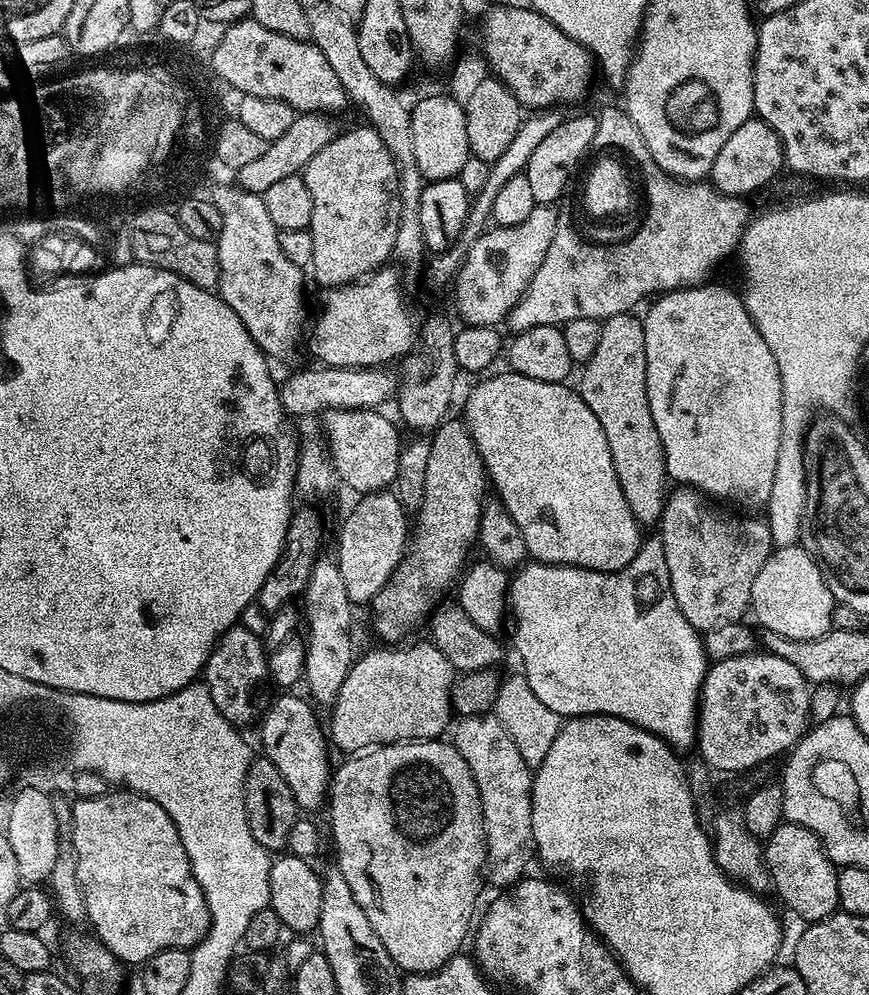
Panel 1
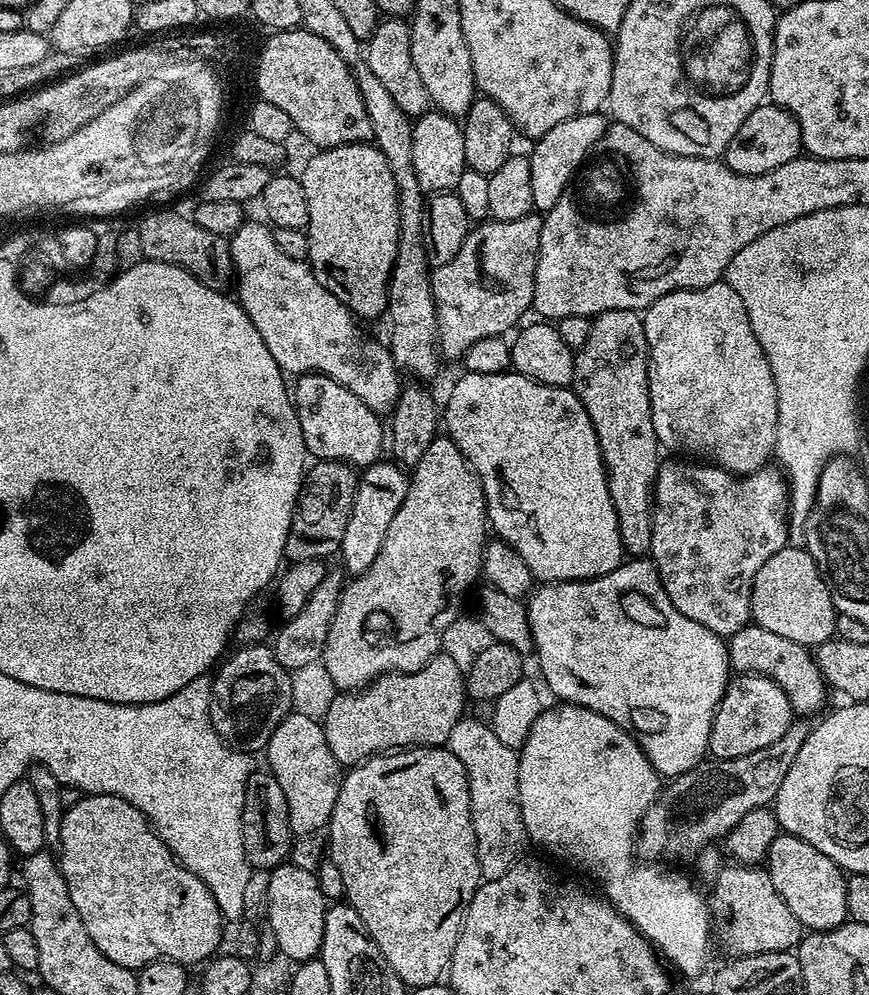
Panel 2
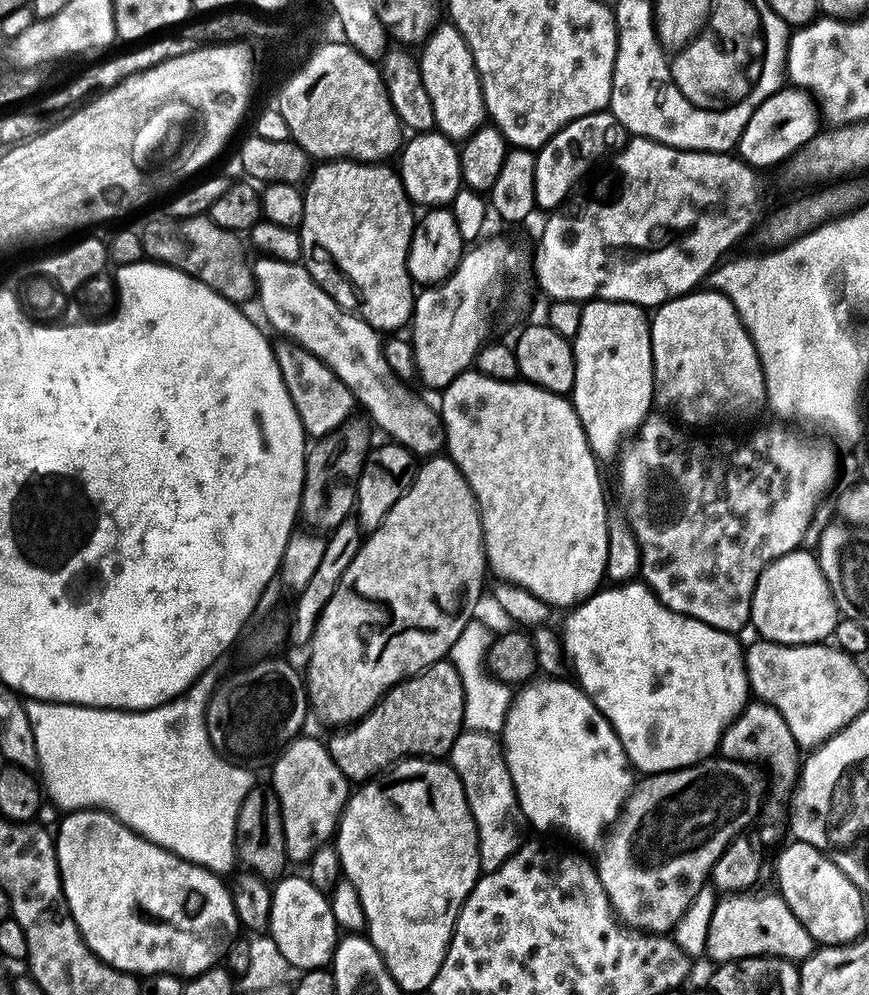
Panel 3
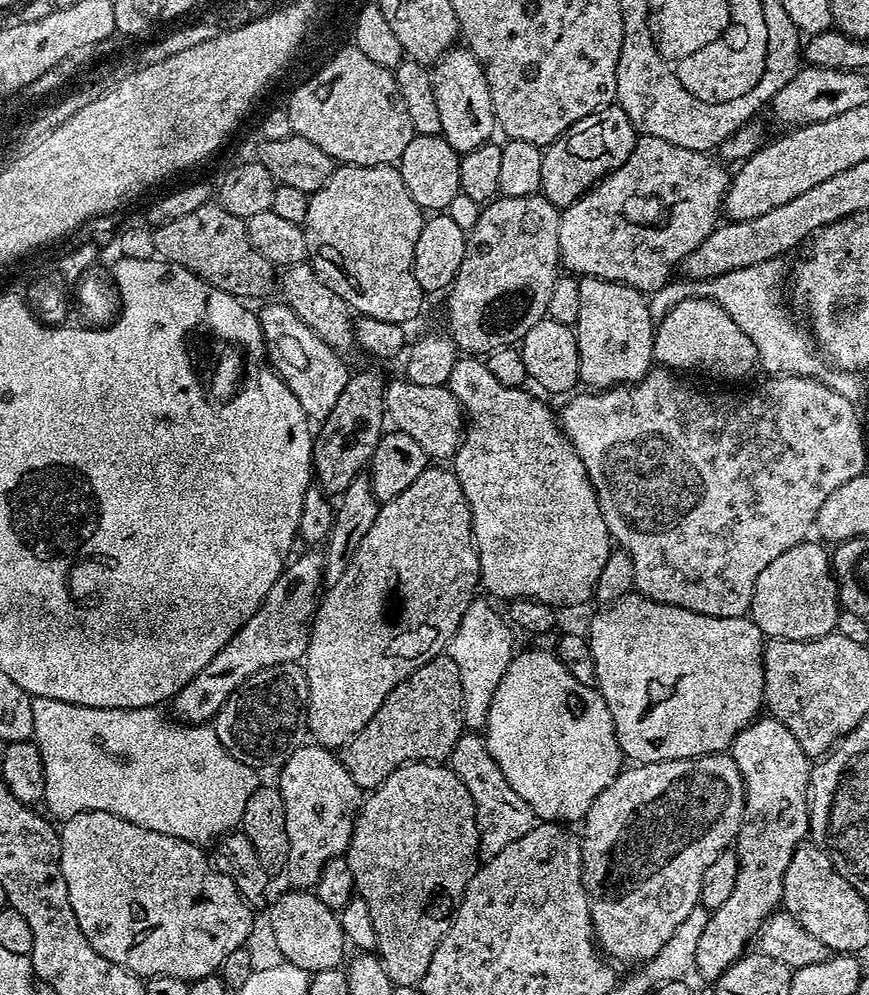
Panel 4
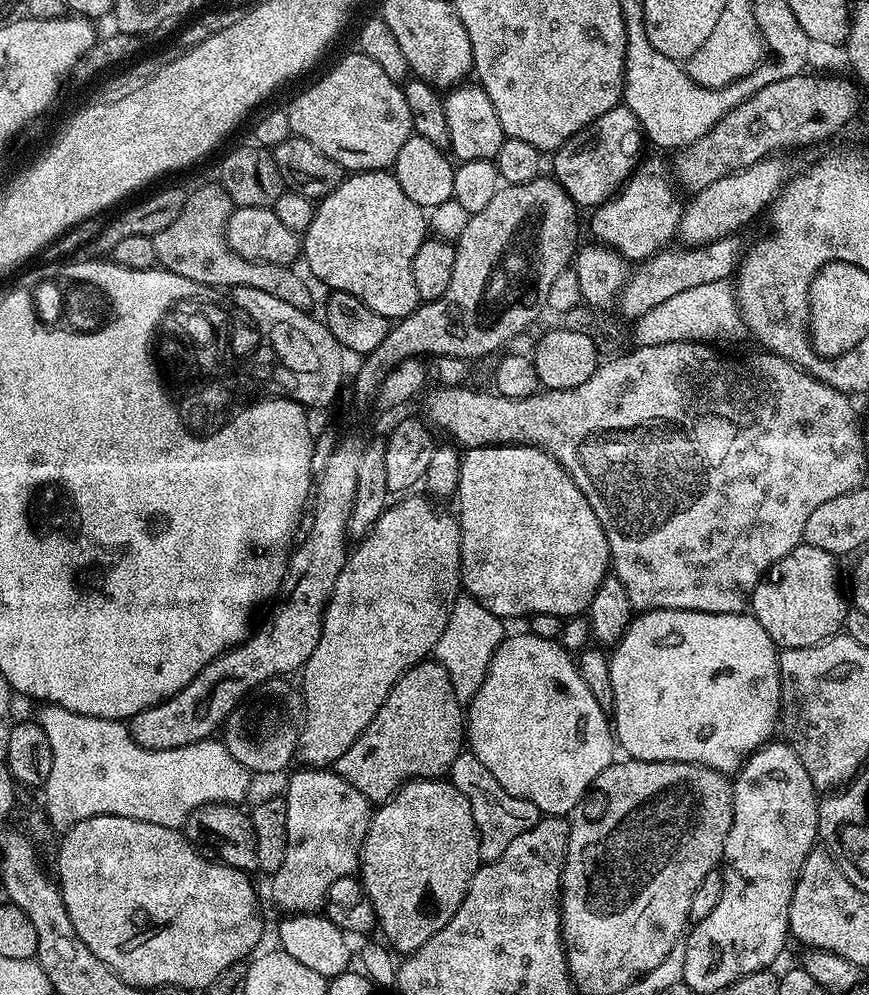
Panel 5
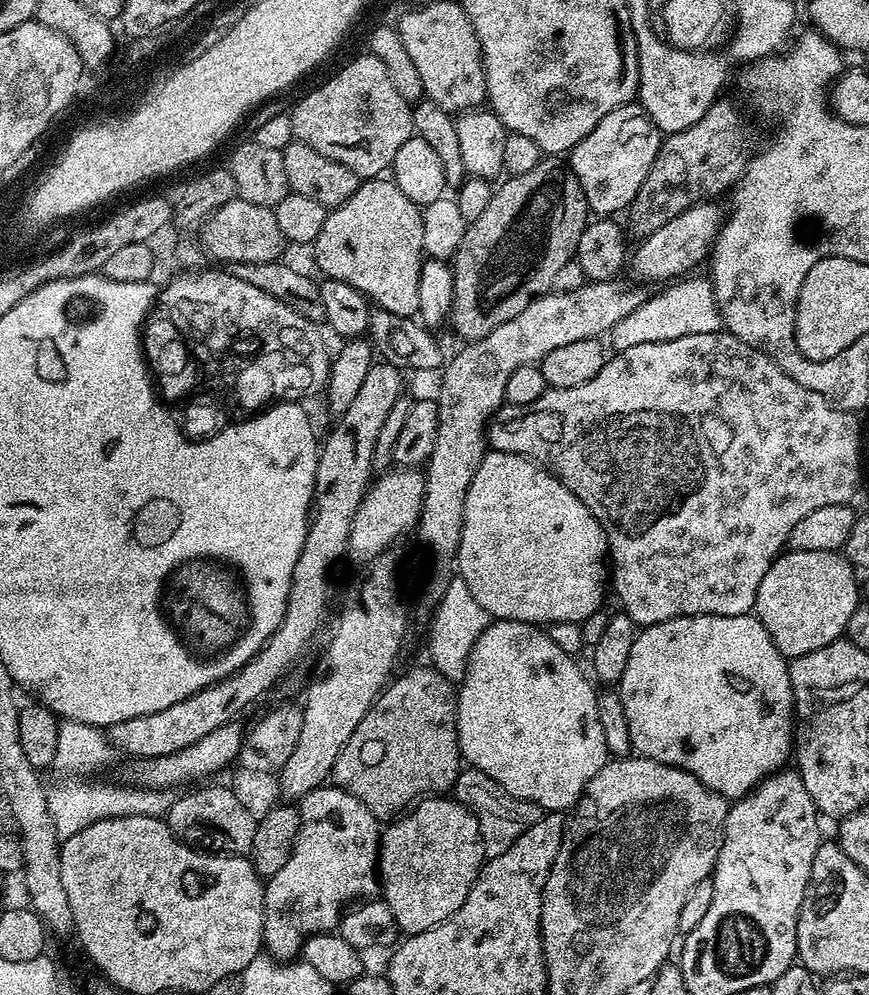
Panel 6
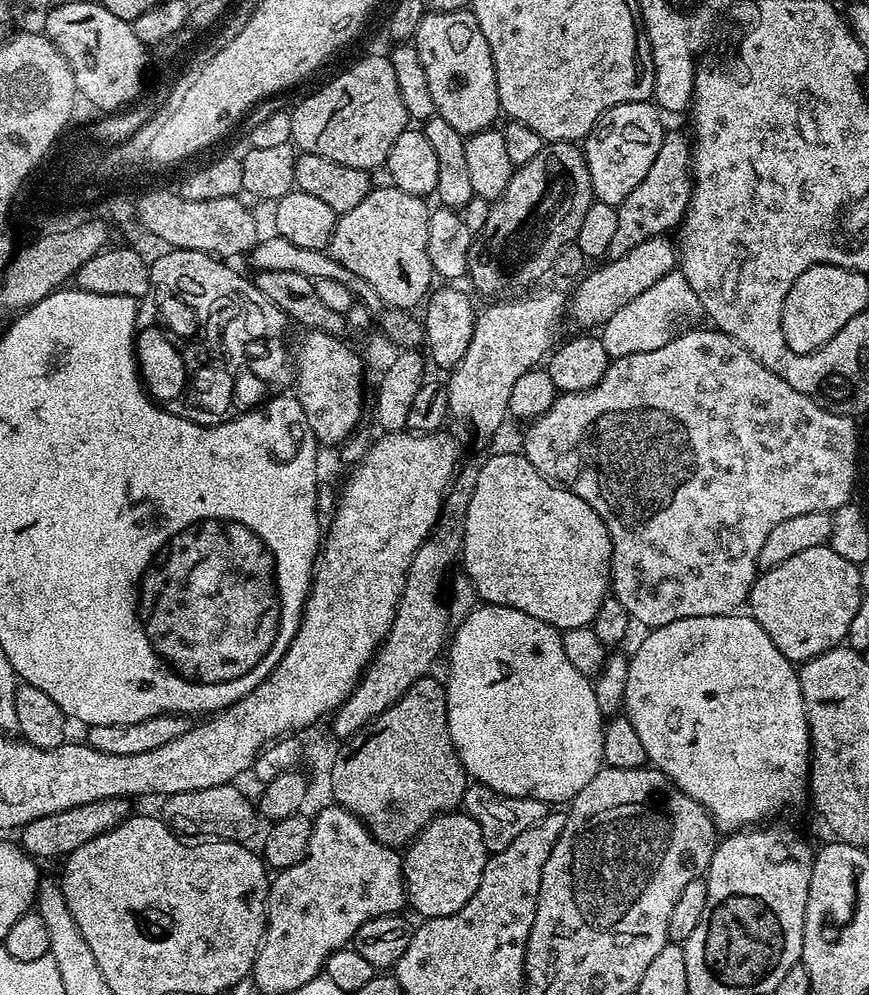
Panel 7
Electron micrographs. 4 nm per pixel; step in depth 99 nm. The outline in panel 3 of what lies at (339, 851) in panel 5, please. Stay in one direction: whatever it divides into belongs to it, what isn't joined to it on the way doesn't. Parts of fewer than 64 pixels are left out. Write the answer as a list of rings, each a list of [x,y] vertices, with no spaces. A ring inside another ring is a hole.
[[[301,734],[289,744],[284,745],[279,755],[275,757],[277,760],[272,764],[270,787],[276,793],[280,803],[282,830],[286,834],[286,850],[289,861],[292,862],[311,860],[319,848],[325,847],[335,837],[336,829],[340,826],[340,815],[344,812],[350,795],[350,781],[344,777],[342,770],[338,770],[334,758],[328,753],[327,743],[323,739],[315,740],[314,737],[308,735]]]

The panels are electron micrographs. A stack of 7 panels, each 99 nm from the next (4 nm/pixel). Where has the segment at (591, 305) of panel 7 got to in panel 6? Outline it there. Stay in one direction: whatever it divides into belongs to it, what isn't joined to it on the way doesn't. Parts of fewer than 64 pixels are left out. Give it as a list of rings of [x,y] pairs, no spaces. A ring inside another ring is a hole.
[[[701,202],[682,210],[666,226],[658,226],[654,234],[650,234],[639,241],[636,253],[630,256],[630,272],[637,281],[644,280],[664,280],[660,282],[672,282],[677,278],[684,278],[689,275],[700,263],[705,263],[706,257],[712,248],[712,243],[716,241],[717,234],[720,233],[720,225],[726,219],[725,213],[720,213],[720,208],[716,202]]]

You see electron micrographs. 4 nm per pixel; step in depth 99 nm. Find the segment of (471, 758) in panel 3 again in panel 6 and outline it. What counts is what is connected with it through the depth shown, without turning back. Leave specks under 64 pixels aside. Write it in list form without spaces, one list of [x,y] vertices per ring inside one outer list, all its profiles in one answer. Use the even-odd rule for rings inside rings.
[[[471,766],[465,767],[458,774],[454,796],[472,811],[474,818],[478,818],[482,846],[485,857],[488,858],[510,850],[515,840],[522,838],[522,834],[526,834],[526,830],[530,830],[530,826],[534,826],[534,822],[538,822],[542,814],[542,809],[534,801],[514,798],[506,790],[502,790],[502,786],[498,786],[498,782],[490,778],[490,774],[482,774],[482,770]]]

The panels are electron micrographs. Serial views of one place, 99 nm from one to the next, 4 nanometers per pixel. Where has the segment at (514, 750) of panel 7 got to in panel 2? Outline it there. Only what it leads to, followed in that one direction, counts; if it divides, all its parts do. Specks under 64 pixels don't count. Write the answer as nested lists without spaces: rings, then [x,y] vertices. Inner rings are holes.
[[[563,702],[555,705],[557,708],[545,707],[540,716],[533,724],[529,736],[525,738],[523,747],[519,749],[518,755],[520,765],[518,766],[518,790],[520,791],[520,809],[522,810],[522,822],[528,831],[528,839],[533,845],[541,844],[544,848],[549,848],[556,856],[561,856],[564,860],[569,860],[572,864],[577,864],[584,872],[589,872],[594,879],[600,883],[599,891],[608,903],[613,904],[619,912],[624,915],[631,924],[641,932],[652,943],[652,947],[673,969],[677,968],[684,976],[696,976],[708,964],[708,936],[710,940],[710,904],[698,889],[692,885],[692,880],[688,876],[675,876],[672,872],[663,872],[663,867],[652,862],[638,861],[638,833],[646,810],[652,805],[657,796],[662,791],[662,777],[656,772],[646,758],[646,754],[641,750],[640,743],[636,741],[632,733],[624,728],[619,728],[610,718],[598,714],[589,708],[580,708],[576,704],[566,704]]]

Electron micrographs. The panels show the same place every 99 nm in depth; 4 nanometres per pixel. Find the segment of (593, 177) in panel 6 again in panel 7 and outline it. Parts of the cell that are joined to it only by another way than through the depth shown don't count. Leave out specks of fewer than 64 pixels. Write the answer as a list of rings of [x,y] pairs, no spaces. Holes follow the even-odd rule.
[[[648,100],[626,102],[614,106],[609,112],[603,112],[600,121],[593,126],[590,134],[584,137],[582,151],[586,158],[586,166],[590,170],[592,194],[599,203],[620,205],[626,198],[626,194],[630,194],[630,190],[634,190],[634,186],[638,186],[638,182],[646,178],[646,173],[649,172],[654,157],[658,155],[658,150],[664,141],[666,125],[660,121],[660,116],[662,117],[661,109]]]

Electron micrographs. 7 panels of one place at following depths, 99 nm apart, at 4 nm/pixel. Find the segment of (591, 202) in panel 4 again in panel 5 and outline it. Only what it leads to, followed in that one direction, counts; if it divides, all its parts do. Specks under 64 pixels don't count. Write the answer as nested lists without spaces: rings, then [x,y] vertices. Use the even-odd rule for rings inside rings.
[[[647,160],[637,164],[635,172],[624,181],[615,196],[591,213],[592,232],[596,235],[593,237],[599,243],[615,248],[629,262],[643,262],[657,252],[665,251],[677,239],[686,207],[685,201],[680,201],[681,193],[674,187],[669,165],[660,160]]]

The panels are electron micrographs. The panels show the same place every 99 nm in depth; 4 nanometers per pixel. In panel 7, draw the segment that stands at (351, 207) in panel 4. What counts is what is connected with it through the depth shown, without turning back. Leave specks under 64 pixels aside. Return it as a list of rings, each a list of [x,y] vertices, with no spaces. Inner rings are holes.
[[[395,186],[387,187],[373,187],[354,210],[337,219],[330,255],[342,262],[346,270],[358,274],[358,278],[366,278],[387,307],[412,310],[415,304],[425,303],[433,287],[430,250],[426,250],[430,208],[424,205],[427,203],[423,196],[406,194],[406,190],[398,190]]]

